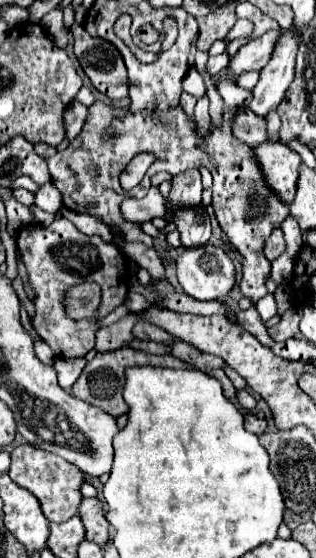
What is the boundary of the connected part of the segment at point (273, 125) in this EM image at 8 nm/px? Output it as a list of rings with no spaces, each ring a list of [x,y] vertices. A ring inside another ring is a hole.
[[[270,112],[266,116],[266,124],[268,124],[268,142],[274,142],[274,136],[278,136],[280,132],[280,118],[276,112]]]

